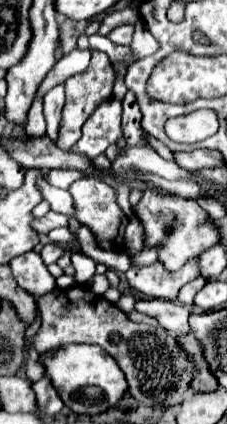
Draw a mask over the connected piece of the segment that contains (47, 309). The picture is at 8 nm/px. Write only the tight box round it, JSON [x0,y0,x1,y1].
[35,286,195,408]

